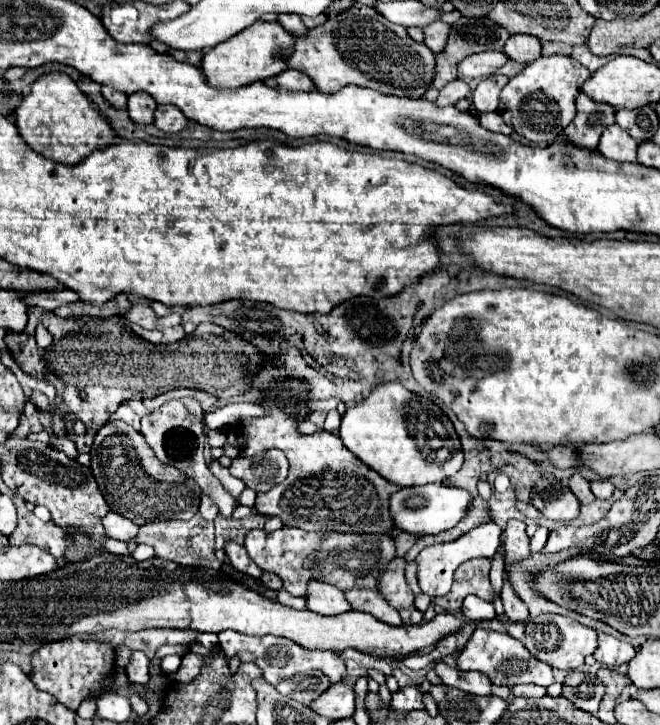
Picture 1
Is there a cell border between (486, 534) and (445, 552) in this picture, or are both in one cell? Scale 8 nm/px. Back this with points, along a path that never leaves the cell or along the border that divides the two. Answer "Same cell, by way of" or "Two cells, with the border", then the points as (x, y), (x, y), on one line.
Same cell, by way of (465, 547)

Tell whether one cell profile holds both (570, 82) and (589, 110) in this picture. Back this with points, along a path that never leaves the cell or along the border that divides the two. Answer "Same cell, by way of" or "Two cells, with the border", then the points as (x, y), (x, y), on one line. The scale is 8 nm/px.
Two cells, with the border (563, 137), (564, 130), (569, 126), (569, 123), (571, 123), (571, 121), (573, 121), (573, 119), (576, 117), (577, 97), (582, 92)

